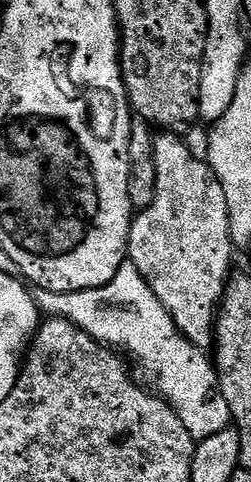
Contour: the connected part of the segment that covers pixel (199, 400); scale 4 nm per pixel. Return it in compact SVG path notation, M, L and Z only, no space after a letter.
M124 261L117 277L104 287L73 293L53 293L35 287L33 294L44 316L67 319L104 347L125 353L136 368L143 370L146 382L179 414L185 429L189 429L196 441L232 426L229 401L221 393L219 372L208 352L183 336L157 293L153 293L145 277L129 261Z

